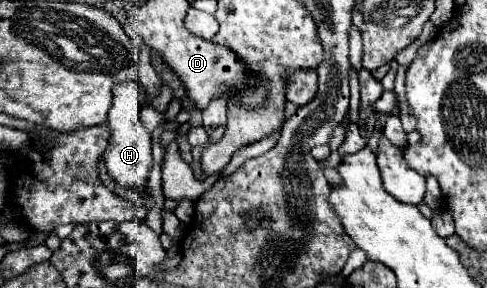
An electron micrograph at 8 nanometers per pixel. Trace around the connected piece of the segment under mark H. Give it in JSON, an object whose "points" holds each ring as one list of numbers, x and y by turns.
{"points":[[119,83,113,91,113,105,109,111,109,127,111,127,111,139,103,153,107,175,113,183,137,191,145,191,145,183,149,179,149,171,153,167,151,157,151,135,139,121,141,113,141,97,137,91,137,83]]}

